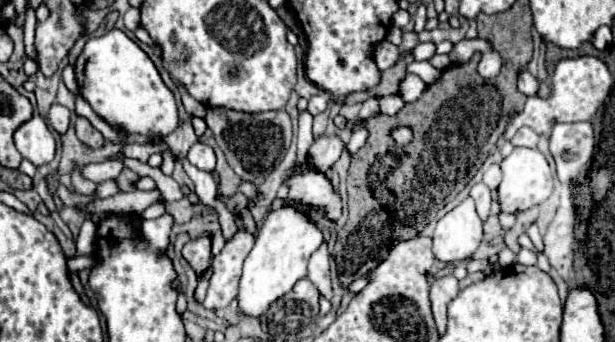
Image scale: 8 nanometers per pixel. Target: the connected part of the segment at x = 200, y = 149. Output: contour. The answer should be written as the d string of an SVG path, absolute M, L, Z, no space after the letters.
M197 141L189 149L187 159L189 159L191 165L195 165L195 167L199 167L203 171L213 171L213 167L215 167L215 153L213 153L213 149L209 145L201 143L201 141Z

